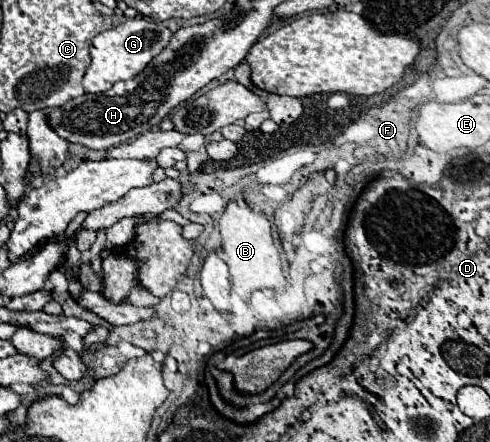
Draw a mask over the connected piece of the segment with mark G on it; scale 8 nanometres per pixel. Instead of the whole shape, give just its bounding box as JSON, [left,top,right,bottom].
[83,17,173,93]

